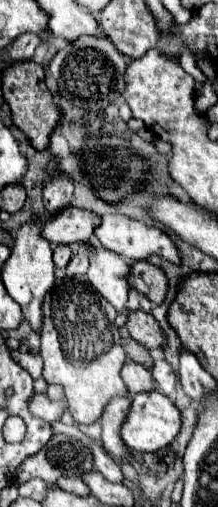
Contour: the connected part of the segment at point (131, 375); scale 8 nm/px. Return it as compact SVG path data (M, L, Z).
M131 360L125 362L125 366L121 370L121 378L127 384L131 396L137 394L137 392L149 392L149 390L157 388L151 372L145 366L141 366L137 362L131 362Z

